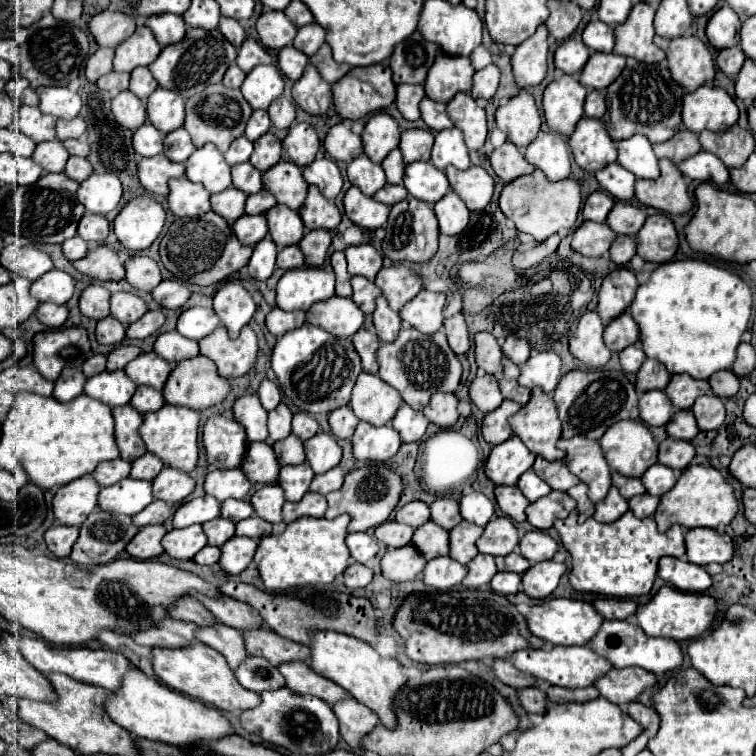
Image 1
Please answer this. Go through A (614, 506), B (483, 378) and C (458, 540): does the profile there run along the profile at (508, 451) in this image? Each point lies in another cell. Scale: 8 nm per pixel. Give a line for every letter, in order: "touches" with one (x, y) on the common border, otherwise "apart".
A: apart
B: apart
C: apart

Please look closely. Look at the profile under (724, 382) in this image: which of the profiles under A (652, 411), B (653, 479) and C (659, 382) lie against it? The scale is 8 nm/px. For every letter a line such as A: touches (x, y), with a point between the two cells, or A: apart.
A: apart
B: apart
C: apart

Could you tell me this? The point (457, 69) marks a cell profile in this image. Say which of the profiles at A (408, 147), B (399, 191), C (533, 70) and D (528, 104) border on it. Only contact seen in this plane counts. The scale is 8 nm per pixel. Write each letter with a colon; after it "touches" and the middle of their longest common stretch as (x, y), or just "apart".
A: apart
B: apart
C: apart
D: apart

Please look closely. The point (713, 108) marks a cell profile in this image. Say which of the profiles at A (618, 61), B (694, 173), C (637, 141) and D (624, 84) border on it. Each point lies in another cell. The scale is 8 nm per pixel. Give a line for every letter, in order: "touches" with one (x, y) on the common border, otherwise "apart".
A: apart
B: apart
C: apart
D: touches (681, 109)

